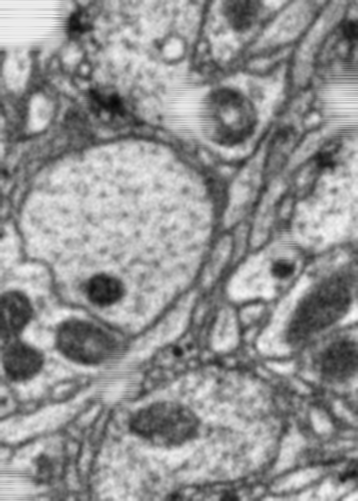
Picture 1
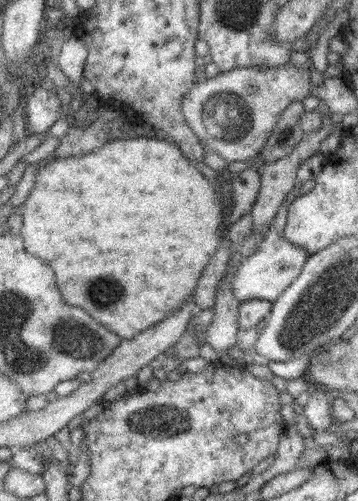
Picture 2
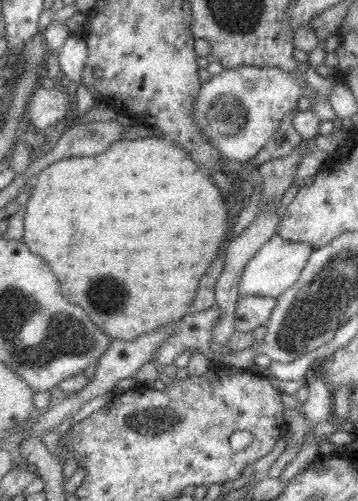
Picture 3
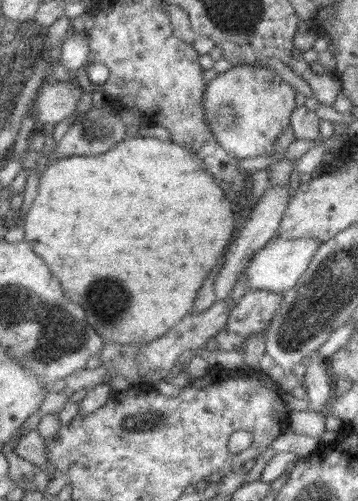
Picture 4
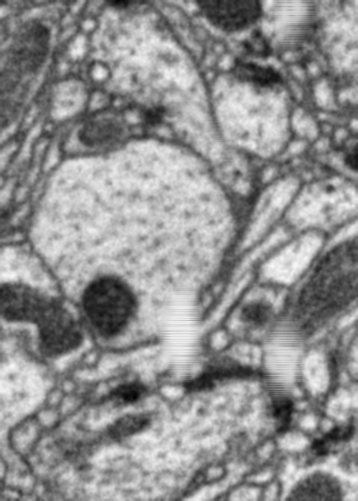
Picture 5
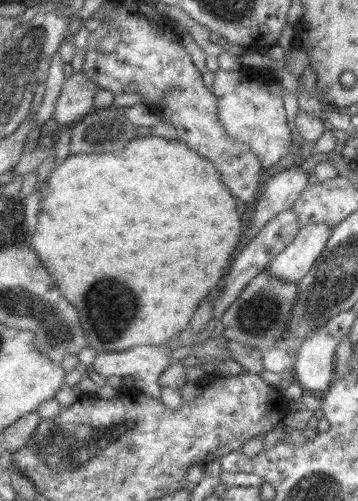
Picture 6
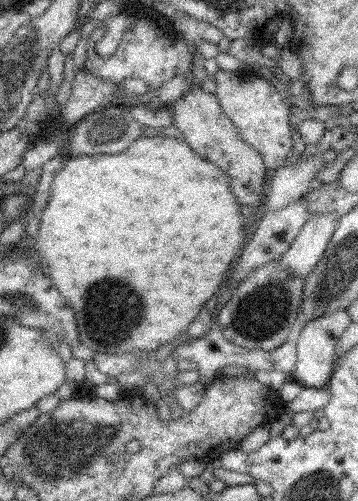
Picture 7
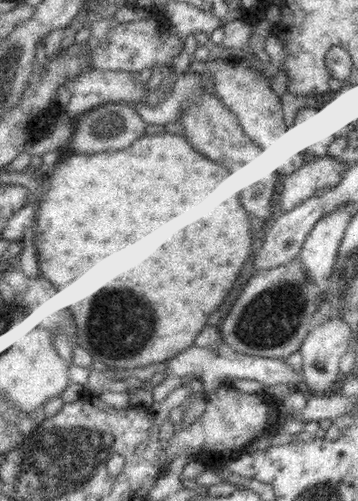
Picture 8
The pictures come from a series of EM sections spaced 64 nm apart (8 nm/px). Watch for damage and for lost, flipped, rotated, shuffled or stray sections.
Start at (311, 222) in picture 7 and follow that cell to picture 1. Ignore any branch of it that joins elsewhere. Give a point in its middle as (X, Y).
(261, 276)

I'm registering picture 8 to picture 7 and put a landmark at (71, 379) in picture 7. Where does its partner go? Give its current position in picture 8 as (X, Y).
(76, 387)

